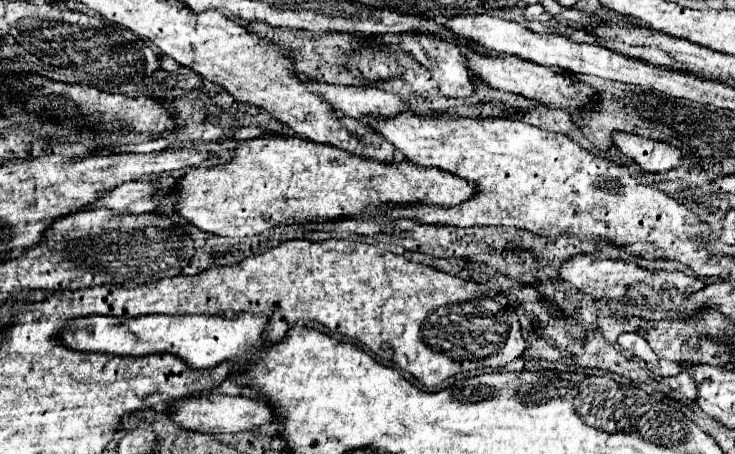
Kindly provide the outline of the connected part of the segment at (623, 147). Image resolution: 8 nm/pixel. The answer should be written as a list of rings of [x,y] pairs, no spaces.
[[[613,132],[613,144],[631,160],[639,164],[641,170],[651,174],[665,174],[675,166],[683,164],[683,152],[677,146],[645,138],[629,132]]]

